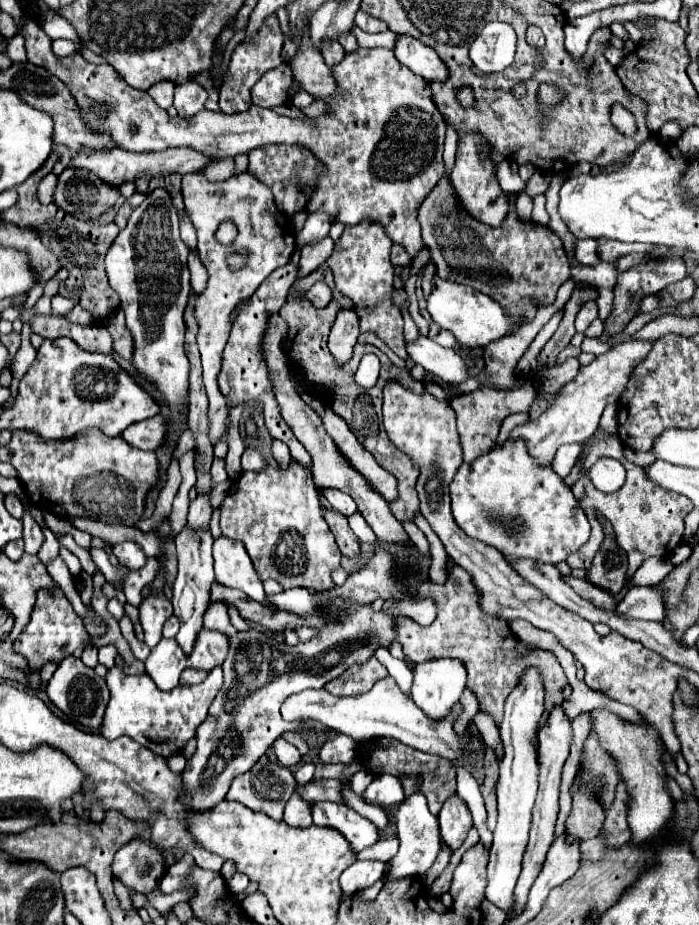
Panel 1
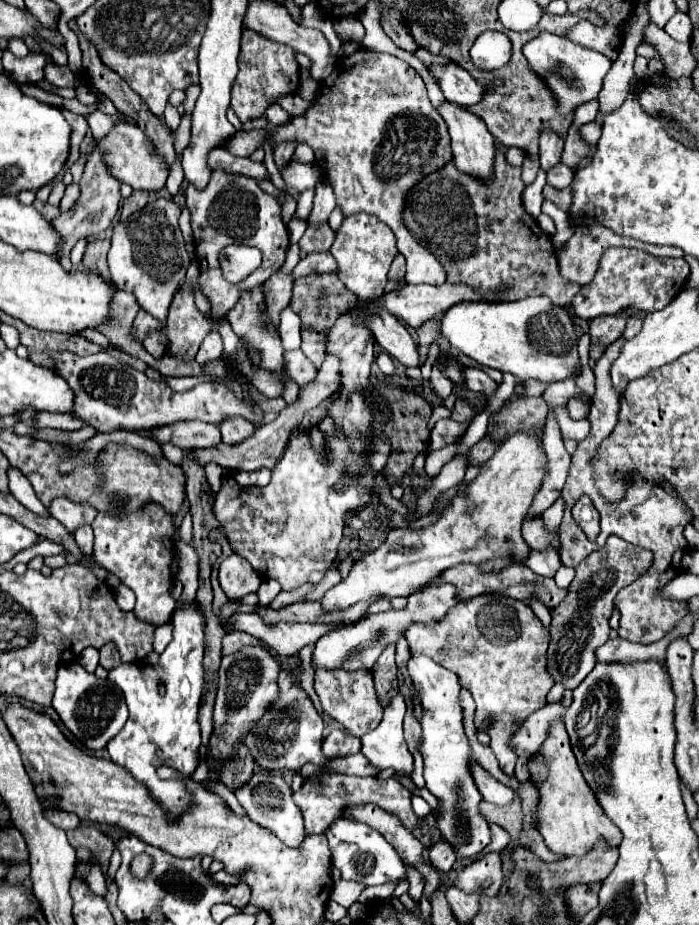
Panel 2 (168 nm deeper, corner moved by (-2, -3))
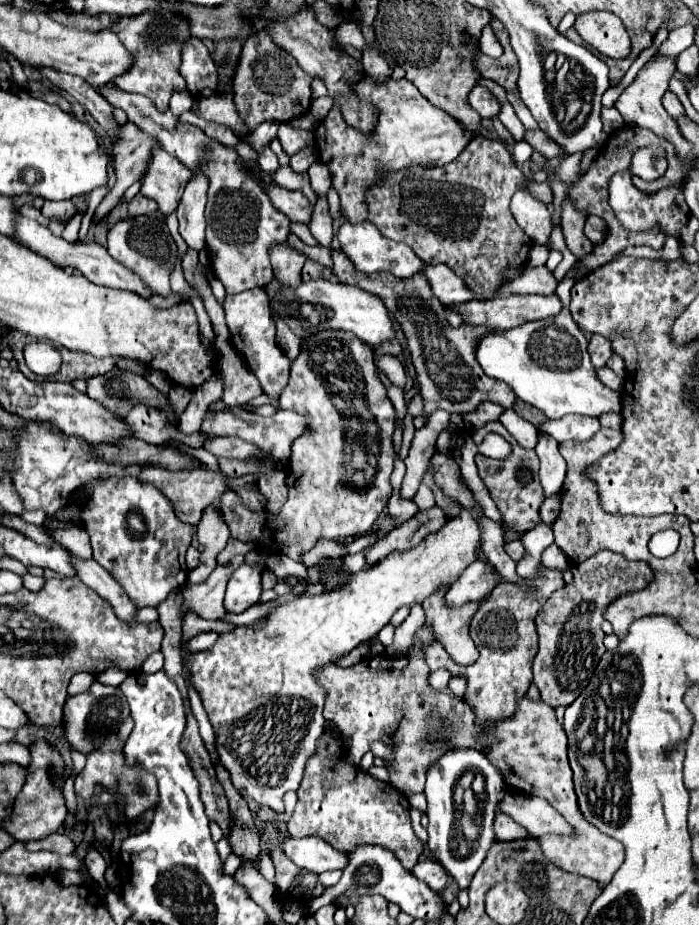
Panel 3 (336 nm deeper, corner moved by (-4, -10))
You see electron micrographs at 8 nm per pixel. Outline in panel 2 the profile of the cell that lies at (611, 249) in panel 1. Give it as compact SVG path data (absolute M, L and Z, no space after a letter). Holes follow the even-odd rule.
M597 223L583 228L577 227L575 234L567 240L567 248L557 254L561 274L565 274L565 278L569 278L571 282L577 282L577 284L585 286L595 276L595 270L597 270L597 264L599 264L603 252L607 248L617 248L617 246L621 246L621 248L639 248L639 250L645 250L645 252L649 252L653 256L669 256L669 258L681 258L683 256L681 250L671 248L671 246L649 246L649 244L643 244L643 242L633 242L633 238L621 238L621 236L605 230L605 226Z

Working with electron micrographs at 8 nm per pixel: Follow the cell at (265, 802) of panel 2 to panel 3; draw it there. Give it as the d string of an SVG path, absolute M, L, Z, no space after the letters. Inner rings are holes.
M287 837L283 841L283 851L299 869L307 869L313 873L333 869L343 871L347 867L347 853L331 849L331 845L327 845L321 837L303 837L303 839Z

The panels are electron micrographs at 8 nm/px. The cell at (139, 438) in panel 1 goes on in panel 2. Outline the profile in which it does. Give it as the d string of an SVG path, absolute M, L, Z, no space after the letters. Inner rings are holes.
M173 422L167 426L157 426L151 432L151 440L157 444L175 444L181 450L189 448L211 448L221 444L221 432L215 424L207 422Z

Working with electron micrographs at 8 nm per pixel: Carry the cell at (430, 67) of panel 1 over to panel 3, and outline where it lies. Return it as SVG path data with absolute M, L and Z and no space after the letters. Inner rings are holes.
M477 85L471 93L469 93L469 103L471 107L481 115L481 117L493 117L493 115L499 115L501 111L501 103L499 99L487 89L487 87L481 87Z

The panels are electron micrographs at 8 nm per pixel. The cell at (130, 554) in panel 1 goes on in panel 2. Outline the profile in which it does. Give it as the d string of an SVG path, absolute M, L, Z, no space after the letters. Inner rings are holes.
M155 504L145 506L141 512L129 514L125 518L111 518L105 516L101 520L101 514L95 518L95 546L93 546L93 558L97 560L99 566L105 570L117 574L125 586L129 586L135 596L135 616L141 622L161 626L171 620L171 614L177 606L169 594L171 586L171 574L169 574L169 564L173 560L173 542L171 536L175 532L173 516L161 510ZM167 538L167 546L165 546Z

